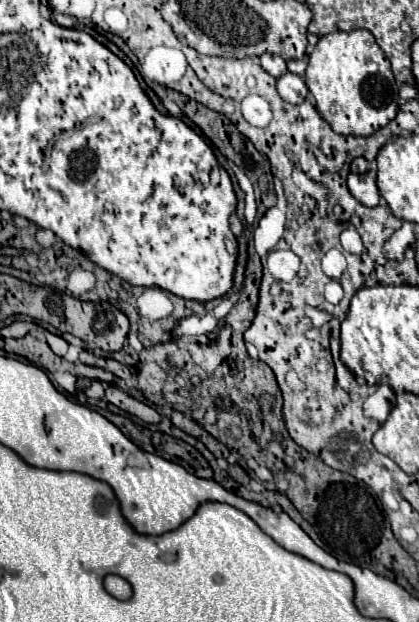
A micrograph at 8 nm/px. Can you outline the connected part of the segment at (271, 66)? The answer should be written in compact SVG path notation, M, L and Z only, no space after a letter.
M263 54L263 56L259 58L259 62L261 62L263 70L269 72L271 76L275 76L275 78L279 78L279 76L283 76L283 74L287 72L287 64L285 64L285 60L283 60L281 56L275 56L275 54Z

